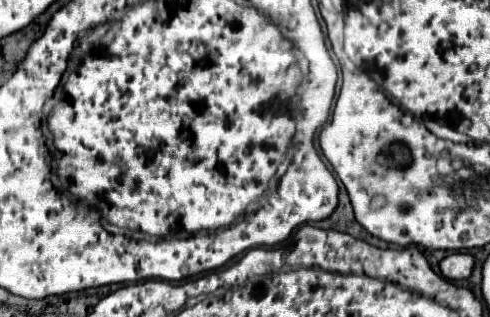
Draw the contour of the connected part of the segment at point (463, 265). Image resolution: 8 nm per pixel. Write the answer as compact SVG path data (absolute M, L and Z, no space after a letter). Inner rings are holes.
M451 254L441 260L439 268L447 280L463 280L471 274L473 258L469 254Z

